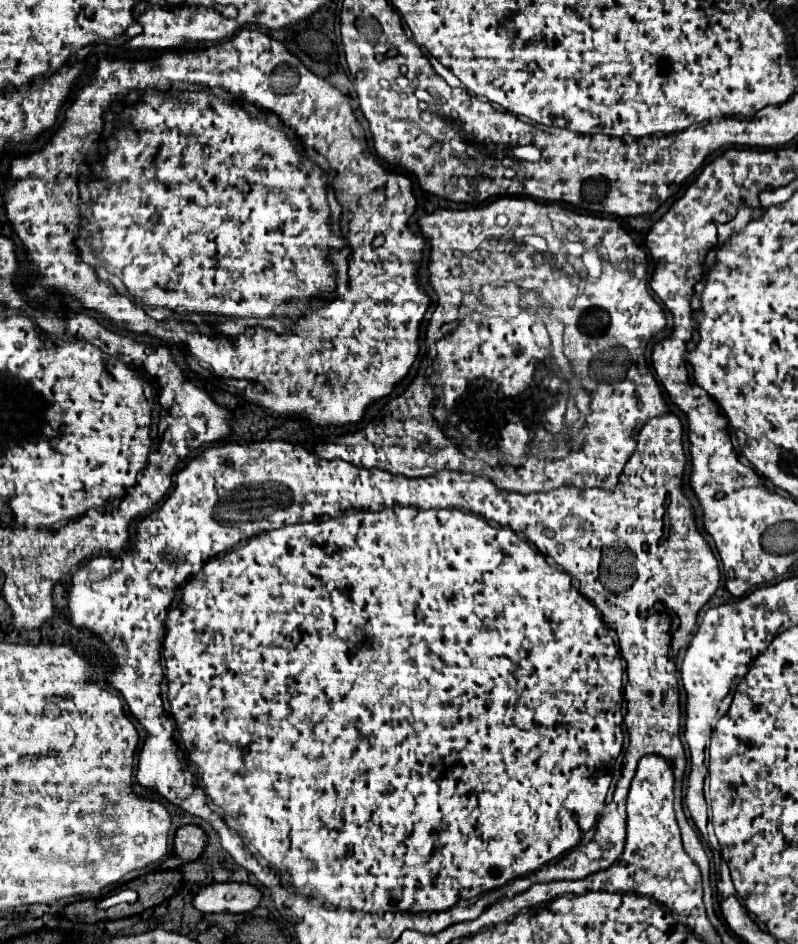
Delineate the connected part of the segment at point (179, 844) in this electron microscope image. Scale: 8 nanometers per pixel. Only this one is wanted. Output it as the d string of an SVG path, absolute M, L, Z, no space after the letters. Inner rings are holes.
M182 826L174 838L174 854L182 862L194 862L206 848L208 836L200 826Z

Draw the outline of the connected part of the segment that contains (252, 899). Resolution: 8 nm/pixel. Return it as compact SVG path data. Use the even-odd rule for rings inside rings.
M210 884L194 896L194 906L200 912L232 912L248 914L262 902L262 892L252 884Z

